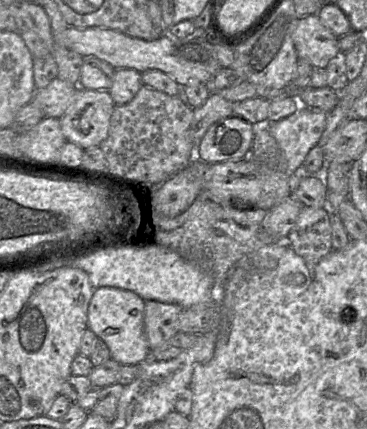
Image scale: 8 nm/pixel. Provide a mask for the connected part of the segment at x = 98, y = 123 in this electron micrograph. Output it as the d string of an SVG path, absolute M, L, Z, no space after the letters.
M77 86L74 101L59 119L66 140L82 149L99 146L108 135L115 106L108 91Z

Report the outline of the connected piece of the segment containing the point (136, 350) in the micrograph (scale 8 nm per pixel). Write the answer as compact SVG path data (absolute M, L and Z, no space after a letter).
M120 288L94 289L88 306L87 327L107 344L111 359L122 365L139 364L150 357L150 347L144 332L145 300L139 295Z

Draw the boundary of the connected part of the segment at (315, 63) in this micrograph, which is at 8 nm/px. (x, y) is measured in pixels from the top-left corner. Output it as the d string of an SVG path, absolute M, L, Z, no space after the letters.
M317 14L297 19L292 37L299 59L306 60L313 67L324 69L332 59L341 56L338 45L340 37L335 36L329 28L324 26Z

